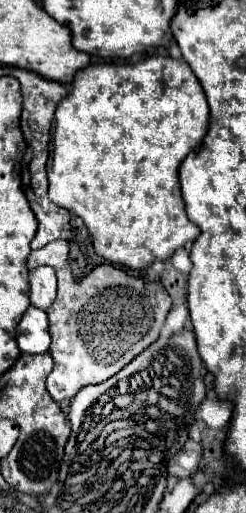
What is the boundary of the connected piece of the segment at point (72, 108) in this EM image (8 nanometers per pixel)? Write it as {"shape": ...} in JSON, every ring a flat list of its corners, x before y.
{"shape":[[149,57,133,65,89,65,77,71,73,91,55,111,53,155,47,169,49,199,83,219,95,253,105,261,135,271,155,261,167,261,177,249,199,237,199,227,185,213,179,165,203,141,207,125,209,107,205,93,185,61]]}

